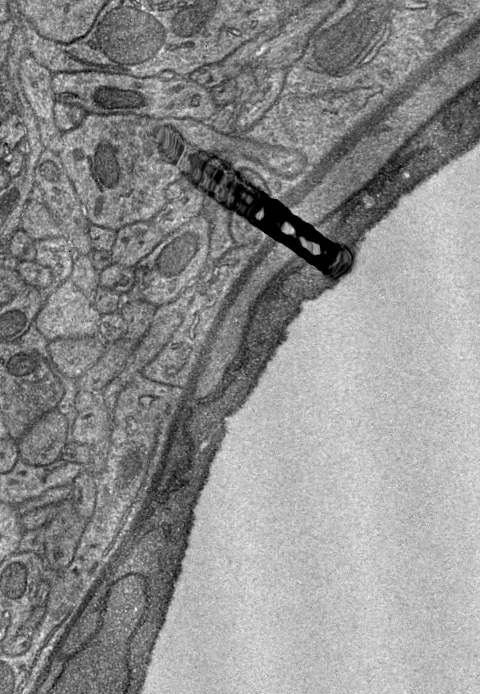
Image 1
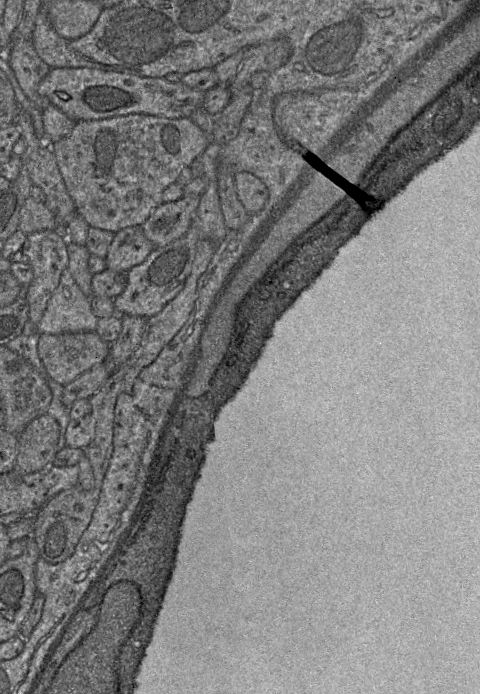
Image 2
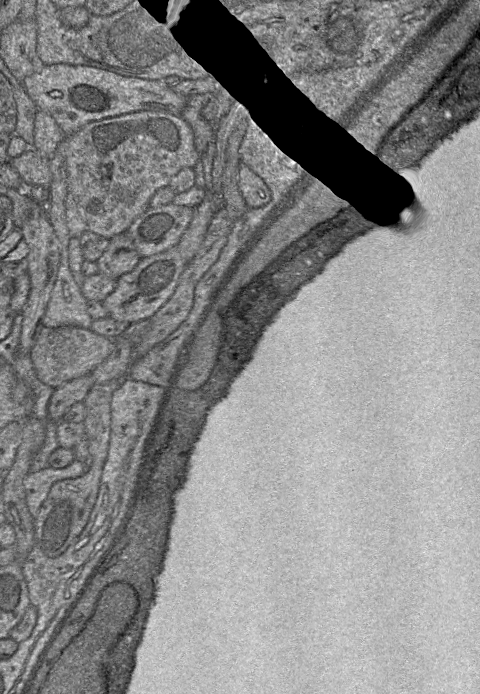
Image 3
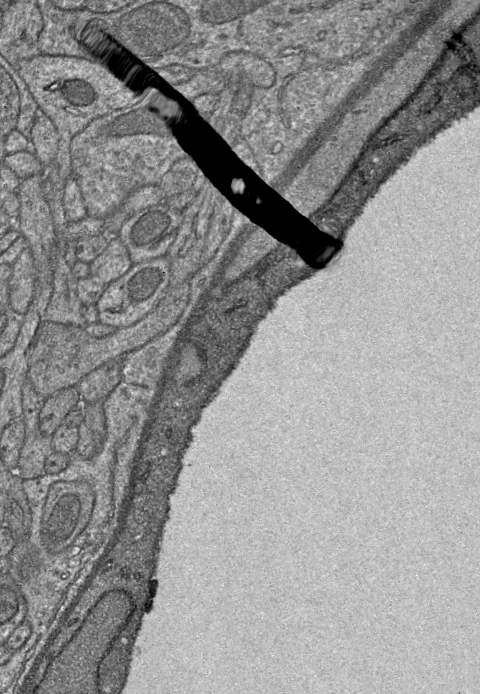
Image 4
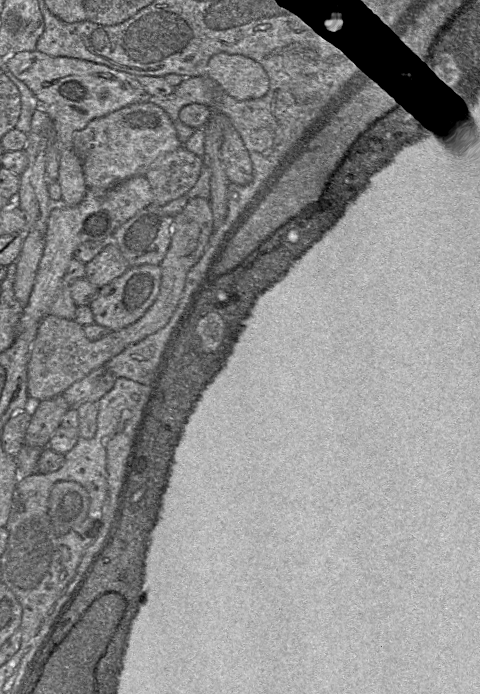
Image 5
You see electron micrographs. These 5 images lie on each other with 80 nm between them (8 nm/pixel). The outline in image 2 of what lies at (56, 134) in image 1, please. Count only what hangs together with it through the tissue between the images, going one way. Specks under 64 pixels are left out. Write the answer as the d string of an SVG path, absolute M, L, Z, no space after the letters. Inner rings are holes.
M13 40L4 55L27 98L41 110L49 106L49 102L39 95L37 89L50 67L38 56L32 40Z

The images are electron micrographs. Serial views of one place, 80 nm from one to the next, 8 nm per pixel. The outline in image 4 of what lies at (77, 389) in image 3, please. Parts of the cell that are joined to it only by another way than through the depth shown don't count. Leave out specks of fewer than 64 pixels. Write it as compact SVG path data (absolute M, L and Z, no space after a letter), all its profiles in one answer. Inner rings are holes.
M76 387L60 390L46 398L39 414L40 432L46 436L52 436L62 425L65 416L72 409L81 405L82 401Z

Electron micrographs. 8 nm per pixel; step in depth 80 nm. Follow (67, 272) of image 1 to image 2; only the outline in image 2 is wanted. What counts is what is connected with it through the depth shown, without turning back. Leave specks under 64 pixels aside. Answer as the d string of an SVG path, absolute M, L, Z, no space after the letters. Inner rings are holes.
M45 230L27 236L28 264L33 270L33 279L25 287L25 299L29 306L29 321L37 326L46 309L49 298L60 282L62 272L68 268L68 239L56 231Z

